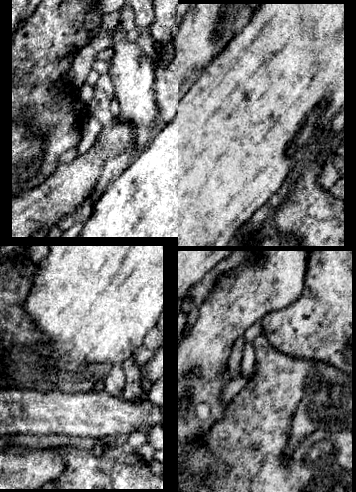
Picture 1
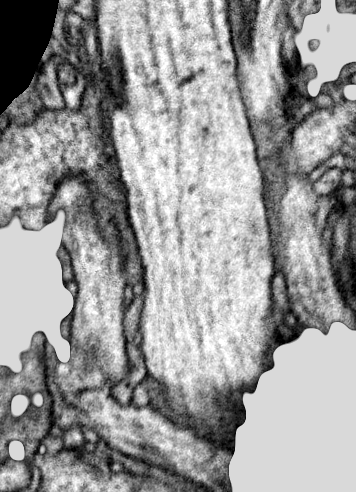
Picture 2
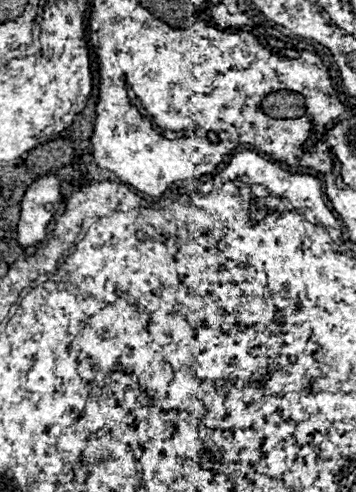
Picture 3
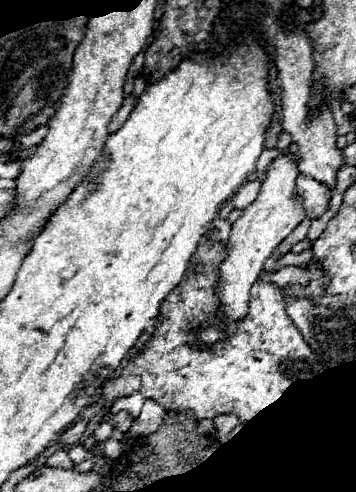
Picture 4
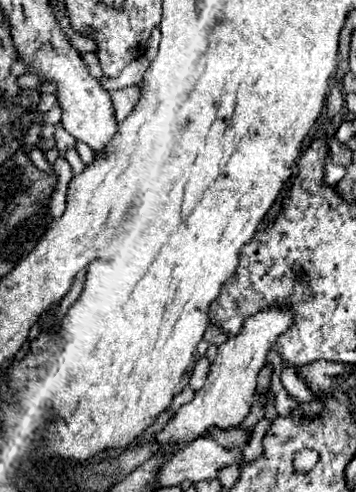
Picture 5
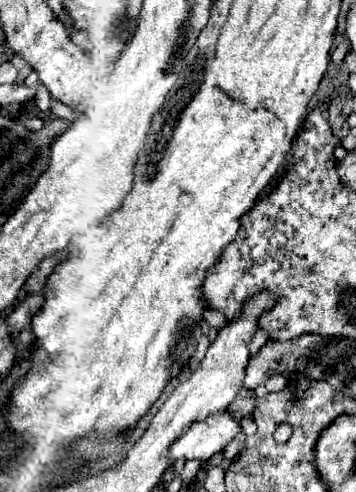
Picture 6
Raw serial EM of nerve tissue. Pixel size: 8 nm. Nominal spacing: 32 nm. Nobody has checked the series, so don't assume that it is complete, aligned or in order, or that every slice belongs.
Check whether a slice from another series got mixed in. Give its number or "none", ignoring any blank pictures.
3

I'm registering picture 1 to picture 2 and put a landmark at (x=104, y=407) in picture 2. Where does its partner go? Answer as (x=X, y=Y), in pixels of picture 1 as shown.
(x=138, y=411)

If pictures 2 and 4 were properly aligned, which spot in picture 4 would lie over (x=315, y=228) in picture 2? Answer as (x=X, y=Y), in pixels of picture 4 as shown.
(x=48, y=144)

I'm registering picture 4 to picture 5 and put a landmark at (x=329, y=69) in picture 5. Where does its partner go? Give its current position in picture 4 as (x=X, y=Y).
(x=36, y=447)

